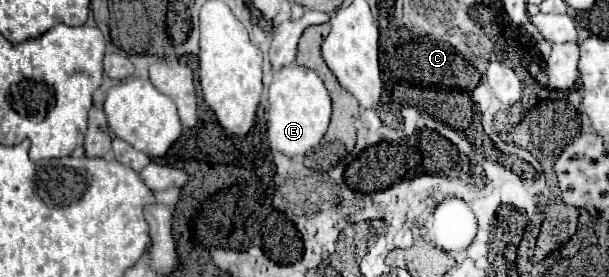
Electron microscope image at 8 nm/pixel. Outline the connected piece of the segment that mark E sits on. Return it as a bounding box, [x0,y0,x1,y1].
[267,65,331,157]

